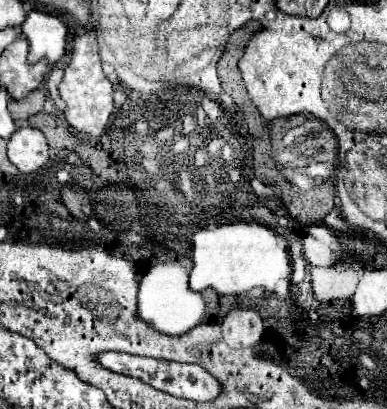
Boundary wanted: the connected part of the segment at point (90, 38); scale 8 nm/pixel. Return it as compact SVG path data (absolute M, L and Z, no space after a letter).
M92 29L72 37L70 59L68 59L68 65L64 69L64 77L62 77L62 83L58 89L60 89L62 101L66 103L66 109L64 109L66 121L76 131L82 131L82 133L92 135L92 137L100 137L108 125L114 103L112 103L112 83L102 73L96 33Z

